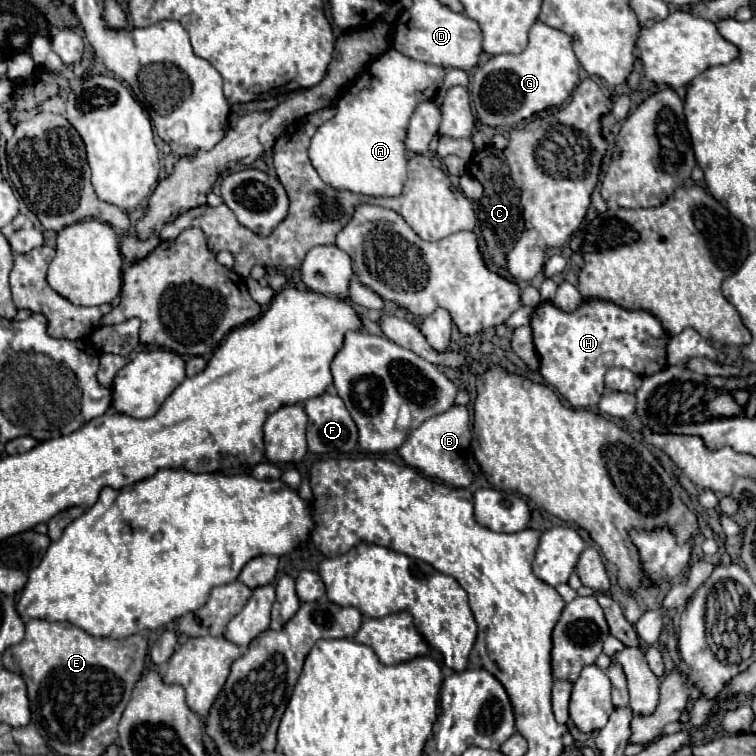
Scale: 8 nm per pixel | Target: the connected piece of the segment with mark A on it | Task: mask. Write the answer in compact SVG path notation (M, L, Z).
M389 47L373 59L337 101L337 113L311 137L309 159L319 177L335 187L373 197L395 197L407 179L405 135L419 101L433 99L445 69L405 57Z

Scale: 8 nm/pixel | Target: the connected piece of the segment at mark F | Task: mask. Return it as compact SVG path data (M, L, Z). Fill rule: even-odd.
M323 393L319 397L307 399L303 405L309 423L307 423L307 447L311 453L319 453L319 455L345 455L351 453L353 447L357 445L357 427L347 411L347 407L343 405L341 397L337 395L329 395Z

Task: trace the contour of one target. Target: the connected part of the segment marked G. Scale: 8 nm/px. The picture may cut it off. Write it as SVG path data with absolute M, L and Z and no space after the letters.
M537 21L529 31L527 49L519 55L495 55L477 65L471 81L471 101L483 125L517 125L535 113L563 105L579 83L579 61L571 49L571 39Z

